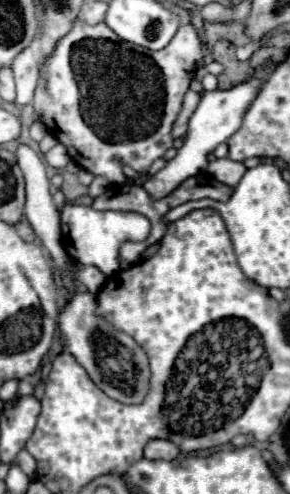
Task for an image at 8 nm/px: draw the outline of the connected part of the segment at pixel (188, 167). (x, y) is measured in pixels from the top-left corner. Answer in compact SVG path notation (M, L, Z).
M257 71L251 79L233 85L231 89L215 89L215 91L205 91L201 97L199 107L195 109L193 117L189 119L189 131L185 135L185 143L183 147L177 151L177 155L151 179L145 181L145 189L151 193L151 197L165 197L167 193L171 193L171 189L175 189L175 185L179 185L179 181L185 181L187 177L193 177L195 173L201 173L207 169L207 155L221 143L225 143L239 127L243 121L243 115L247 113L249 105L253 103L253 99L259 95L263 85L261 79L261 71Z

